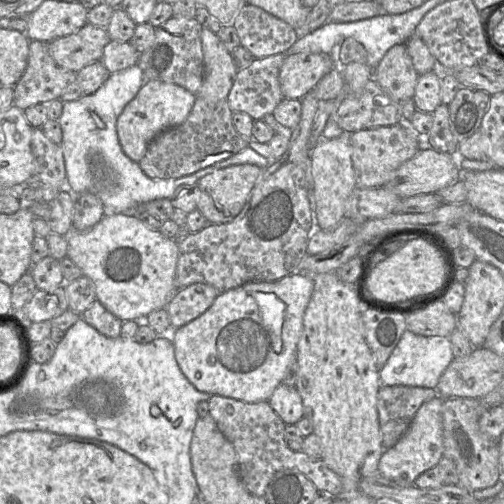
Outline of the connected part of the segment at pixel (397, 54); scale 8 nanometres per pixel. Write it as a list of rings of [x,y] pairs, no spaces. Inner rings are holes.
[[[405,44],[391,47],[373,70],[373,79],[396,102],[413,98],[418,77]]]

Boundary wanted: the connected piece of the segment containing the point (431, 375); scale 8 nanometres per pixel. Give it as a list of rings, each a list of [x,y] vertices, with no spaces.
[[[403,333],[385,365],[379,371],[381,386],[412,386],[435,389],[441,375],[454,359],[448,337]]]

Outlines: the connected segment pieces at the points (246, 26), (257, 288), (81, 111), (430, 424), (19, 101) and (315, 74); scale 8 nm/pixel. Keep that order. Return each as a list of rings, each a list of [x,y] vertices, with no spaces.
[[[243,4],[232,25],[241,46],[249,50],[255,59],[285,53],[299,38],[289,24],[250,4]]]
[[[292,273],[277,281],[249,282],[219,293],[203,314],[175,329],[174,352],[181,371],[199,391],[248,403],[269,401],[296,358],[313,289],[313,276]]]
[[[134,65],[112,73],[93,94],[64,103],[63,113],[59,119],[63,134],[60,146],[67,180],[75,194],[90,192],[101,200],[105,208],[113,208],[116,214],[134,213],[139,205],[152,200],[169,199],[179,186],[193,184],[216,170],[238,164],[252,164],[262,169],[268,167],[269,160],[248,146],[226,160],[184,177],[169,179],[148,177],[141,170],[139,163],[125,155],[116,130],[119,115],[146,82],[143,71]]]
[[[440,396],[422,404],[398,442],[384,450],[378,464],[380,474],[400,486],[410,486],[420,474],[439,463],[443,458],[442,404]]]
[[[30,41],[29,58],[27,68],[14,88],[13,105],[23,111],[38,105],[47,104],[53,100],[60,99],[63,90],[72,82],[75,82],[76,73],[64,69],[56,64],[49,53],[48,43]]]
[[[301,52],[288,56],[279,70],[283,97],[302,100],[335,66],[328,54]]]

